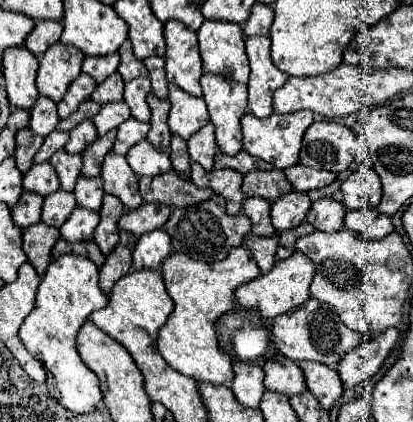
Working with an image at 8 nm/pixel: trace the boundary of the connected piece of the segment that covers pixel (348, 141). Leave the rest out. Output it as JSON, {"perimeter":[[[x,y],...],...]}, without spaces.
{"perimeter":[[[315,121],[303,137],[301,159],[305,167],[325,171],[345,171],[355,155],[355,133],[335,121]]]}

